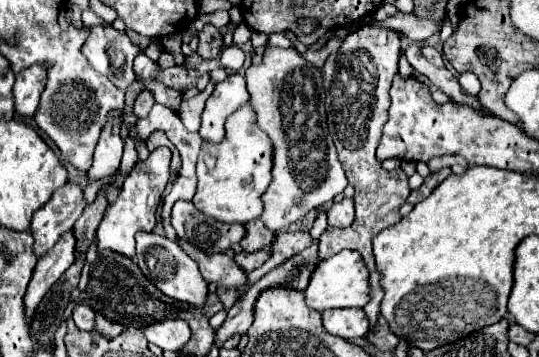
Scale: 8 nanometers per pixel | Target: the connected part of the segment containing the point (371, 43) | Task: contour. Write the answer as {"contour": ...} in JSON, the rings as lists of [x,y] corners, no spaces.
{"contour":[[[364,25],[358,31],[350,33],[342,47],[338,49],[338,53],[332,53],[326,63],[324,63],[324,87],[326,87],[326,113],[328,113],[328,127],[332,131],[334,137],[334,145],[338,151],[338,159],[346,171],[348,183],[354,185],[356,193],[354,193],[354,203],[356,203],[356,219],[352,223],[350,229],[341,229],[330,227],[320,235],[320,249],[318,255],[320,259],[328,259],[334,253],[340,253],[342,249],[354,249],[362,255],[362,259],[366,261],[368,273],[370,273],[370,301],[364,307],[364,313],[370,319],[370,333],[374,333],[376,325],[378,325],[378,317],[380,317],[380,301],[384,291],[380,289],[380,273],[374,265],[374,255],[372,255],[372,239],[386,229],[388,225],[394,225],[400,219],[398,209],[406,203],[408,195],[410,195],[409,178],[402,169],[394,169],[394,171],[384,171],[380,161],[376,159],[376,147],[378,141],[382,137],[382,125],[388,119],[388,107],[390,107],[390,85],[392,85],[392,77],[398,73],[398,55],[400,55],[400,37],[394,29],[384,29],[378,25]]]}

